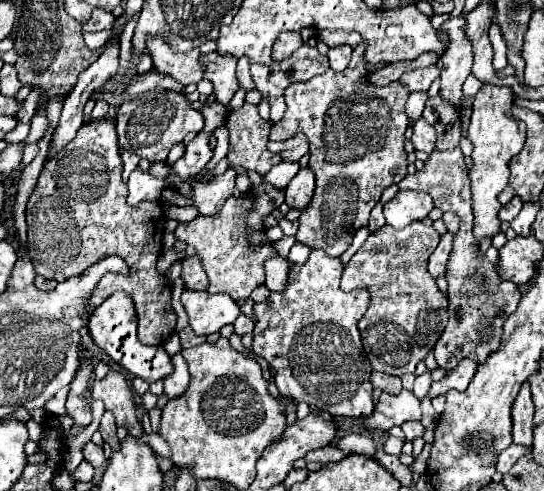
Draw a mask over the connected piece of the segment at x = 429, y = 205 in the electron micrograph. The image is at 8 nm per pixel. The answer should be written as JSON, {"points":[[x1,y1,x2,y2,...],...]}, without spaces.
{"points":[[403,190,397,192,397,196,389,204,385,204,385,220,389,226,401,230,415,220,427,218,431,210,433,210,433,200,429,194]]}

